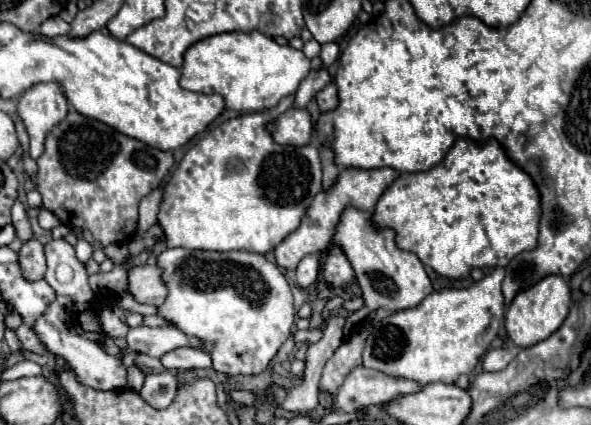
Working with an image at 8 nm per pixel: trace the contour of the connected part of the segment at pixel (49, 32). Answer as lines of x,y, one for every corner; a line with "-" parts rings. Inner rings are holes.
53,16
51,20
47,20
43,26
41,26
41,34
45,38
57,38
57,36
65,36
69,32
69,24
63,22
59,16

